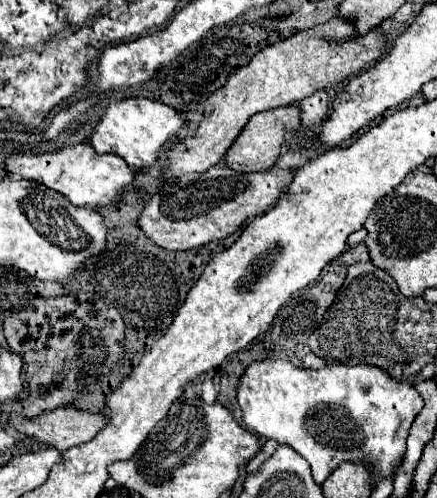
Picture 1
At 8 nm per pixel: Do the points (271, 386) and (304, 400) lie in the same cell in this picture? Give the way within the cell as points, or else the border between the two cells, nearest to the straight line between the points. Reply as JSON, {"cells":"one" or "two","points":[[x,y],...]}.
{"cells":"one","points":[[278,385]]}

